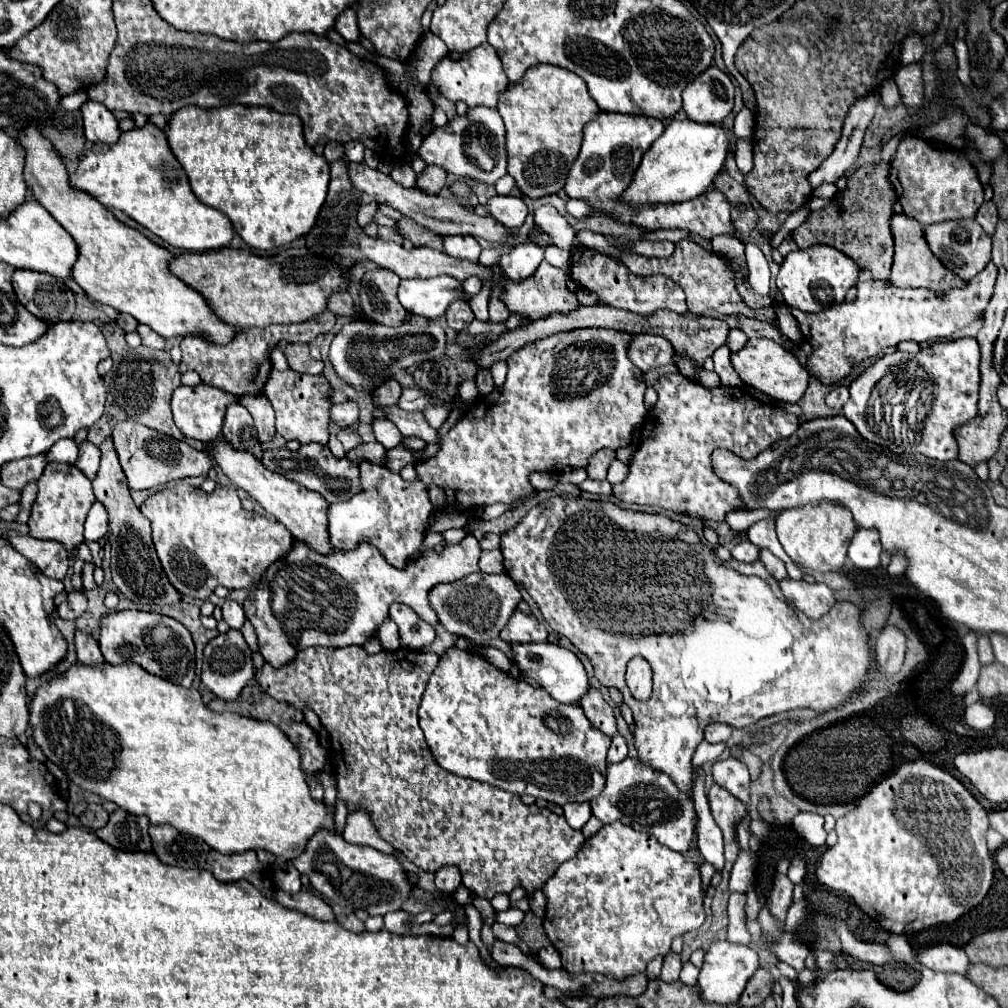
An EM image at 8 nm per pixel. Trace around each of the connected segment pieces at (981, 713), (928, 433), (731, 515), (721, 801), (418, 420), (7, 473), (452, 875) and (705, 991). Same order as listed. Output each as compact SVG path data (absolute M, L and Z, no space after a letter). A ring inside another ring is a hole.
M977 701L965 709L965 721L967 721L967 725L971 725L973 729L978 731L990 729L993 723L995 723L995 719L994 710L981 701Z
M965 337L965 339L957 339L957 341L941 341L941 343L933 343L931 347L923 347L923 351L919 351L917 355L913 353L901 353L901 351L895 351L891 355L885 355L881 357L875 365L871 365L863 375L859 375L849 391L851 391L851 399L845 403L843 407L843 413L845 417L855 425L855 429L859 431L859 435L871 443L877 443L897 455L901 453L921 453L925 457L931 457L931 459L937 459L937 461L951 461L951 459L957 459L959 455L959 447L957 447L957 441L955 441L955 429L965 425L969 419L977 417L977 399L979 399L979 343L977 339L973 337ZM899 367L903 367L903 381L909 389L909 419L905 421L907 427L903 427L903 433L899 437L899 441L893 441L893 437L881 437L879 433L875 433L869 423L867 423L867 407L869 407L869 399L871 399L871 393L875 389L875 385L885 377L889 375L893 369L899 371Z
M764 509L738 510L729 512L726 515L725 521L733 530L745 532L755 522L766 518L776 519L778 515L779 512Z
M713 785L709 789L709 807L717 821L717 825L723 831L724 856L727 861L736 861L739 847L737 847L737 827L747 817L747 809L741 803L741 799L729 795L723 787Z
M395 405L385 407L383 411L389 415L389 419L399 427L399 431L401 431L405 437L419 437L419 439L423 439L427 445L437 443L437 439L439 439L439 429L433 429L433 427L427 423L427 419L425 419L423 413L401 411L401 409L395 407Z
M37 455L37 457L5 463L5 467L1 467L3 485L7 485L11 489L23 489L27 483L37 481L41 477L45 465L47 465L45 455Z
M449 865L449 867L441 867L435 873L435 885L441 893L451 895L459 885L461 885L461 873L457 871L457 867Z
M727 939L713 941L705 953L705 963L703 963L701 973L699 973L699 989L701 989L703 999L707 1003L719 1003L719 1005L737 1003L749 977L757 969L759 969L759 957L757 957L757 951L753 951L751 947L731 943Z

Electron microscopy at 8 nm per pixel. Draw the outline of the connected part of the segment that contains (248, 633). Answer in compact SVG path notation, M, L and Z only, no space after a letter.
M246 619L241 629L241 632L243 634L246 643L249 645L249 648L254 652L258 652L259 646L258 646L257 635L255 633L253 625L248 619Z

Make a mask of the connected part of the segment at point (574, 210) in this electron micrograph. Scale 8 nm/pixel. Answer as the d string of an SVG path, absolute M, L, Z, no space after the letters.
M569 199L567 201L567 213L573 215L575 219L585 219L589 215L595 213L593 207L589 207L585 201L579 201L579 199Z

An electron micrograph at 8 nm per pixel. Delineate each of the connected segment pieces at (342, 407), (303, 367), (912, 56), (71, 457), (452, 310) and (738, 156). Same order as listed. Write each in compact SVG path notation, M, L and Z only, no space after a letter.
M345 401L345 403L339 403L339 405L331 405L329 417L337 427L345 429L345 427L351 427L359 419L359 409L353 401Z
M289 343L283 349L283 355L287 355L287 363L293 371L307 373L307 375L321 375L323 373L323 361L313 359L309 353L309 345L293 345Z
M907 35L901 49L901 63L903 65L917 63L923 55L925 55L925 41L921 39L921 35Z
M61 439L61 441L57 441L49 449L47 459L55 461L55 463L75 463L75 459L77 459L77 445L75 445L75 441L73 439Z
M453 301L445 313L445 319L447 319L447 325L455 331L461 331L465 325L469 325L475 317L473 317L473 311L469 307L467 301Z
M739 139L736 142L735 161L745 175L753 168L753 145L751 139Z

